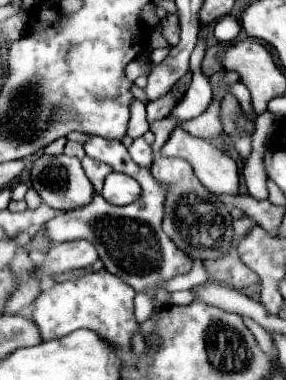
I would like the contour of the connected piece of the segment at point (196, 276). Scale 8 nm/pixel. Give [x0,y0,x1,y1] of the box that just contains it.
[163,260,209,292]

